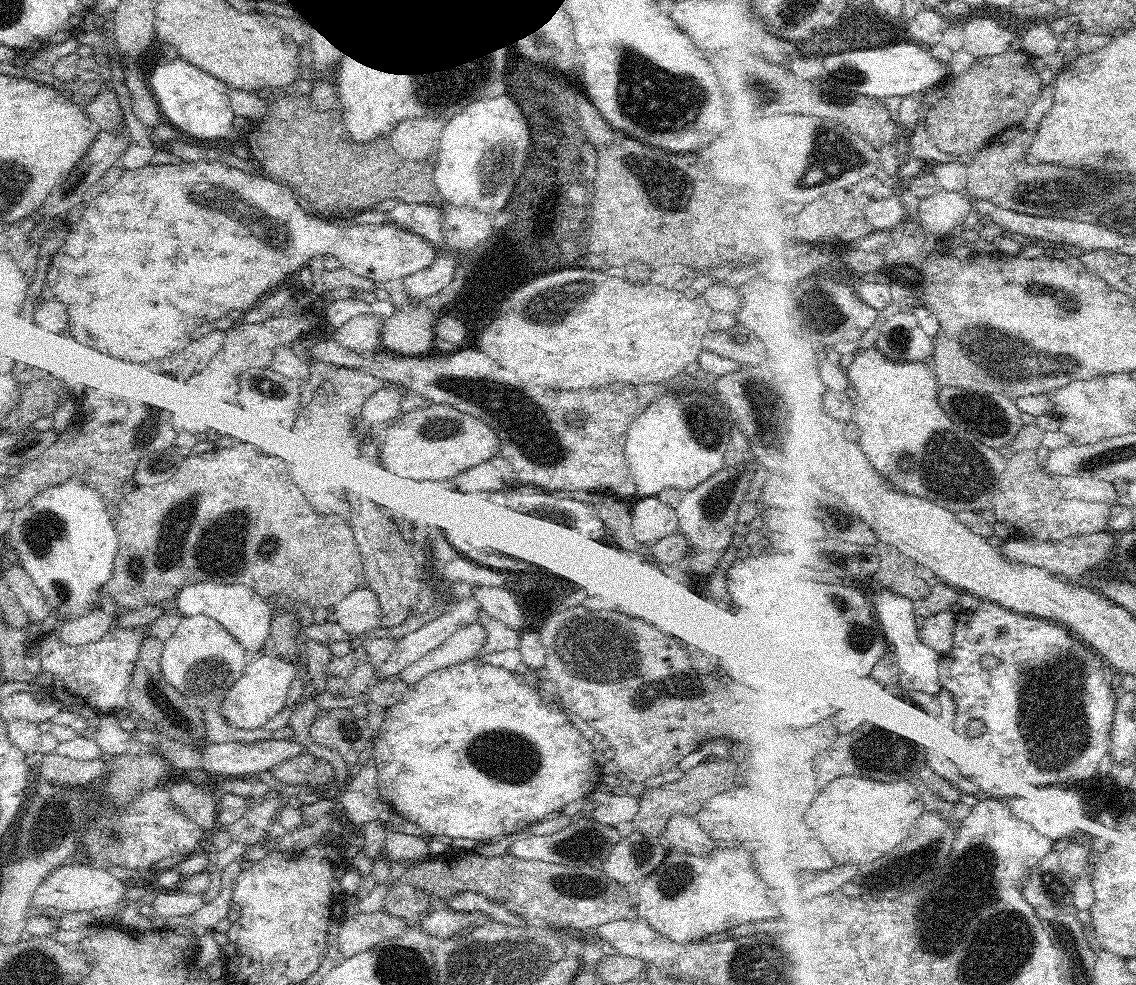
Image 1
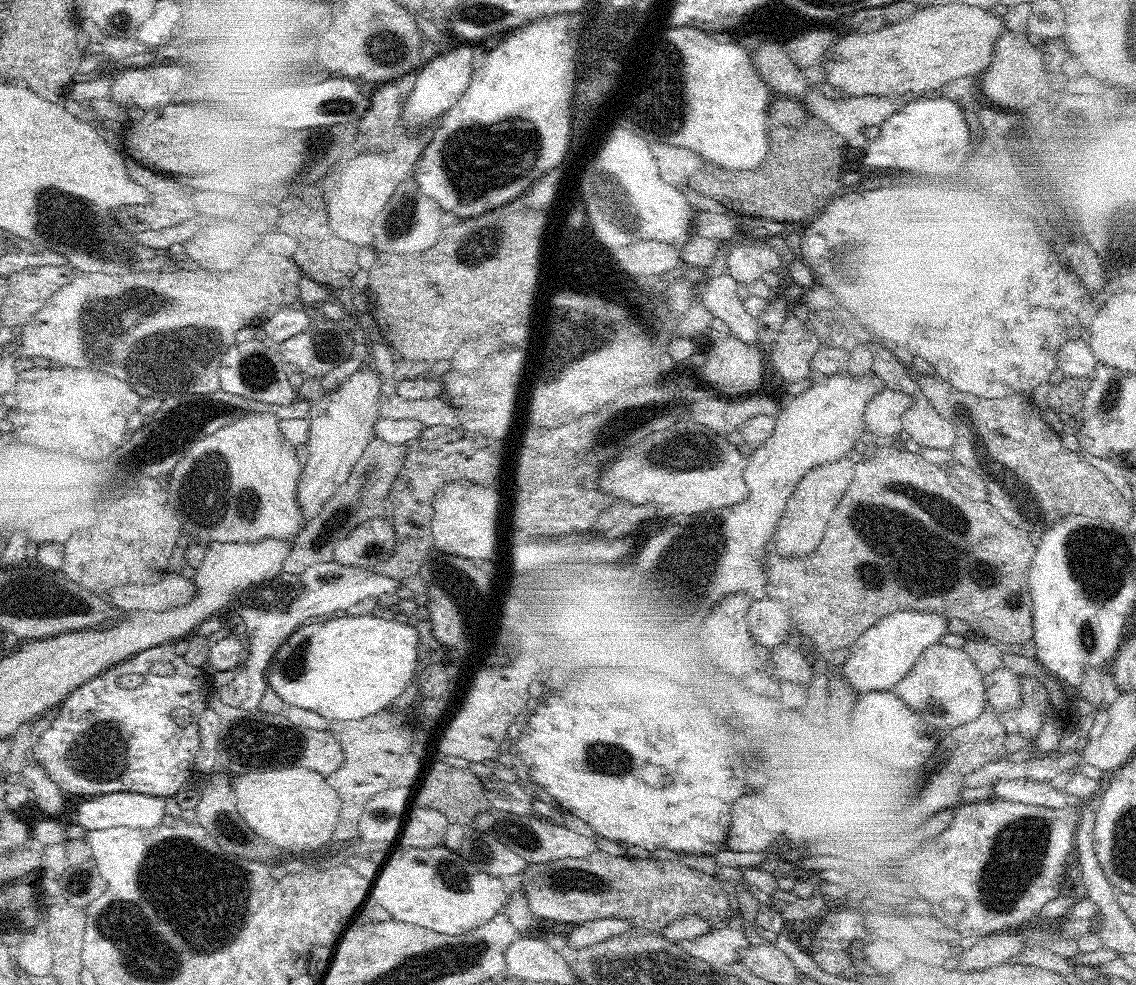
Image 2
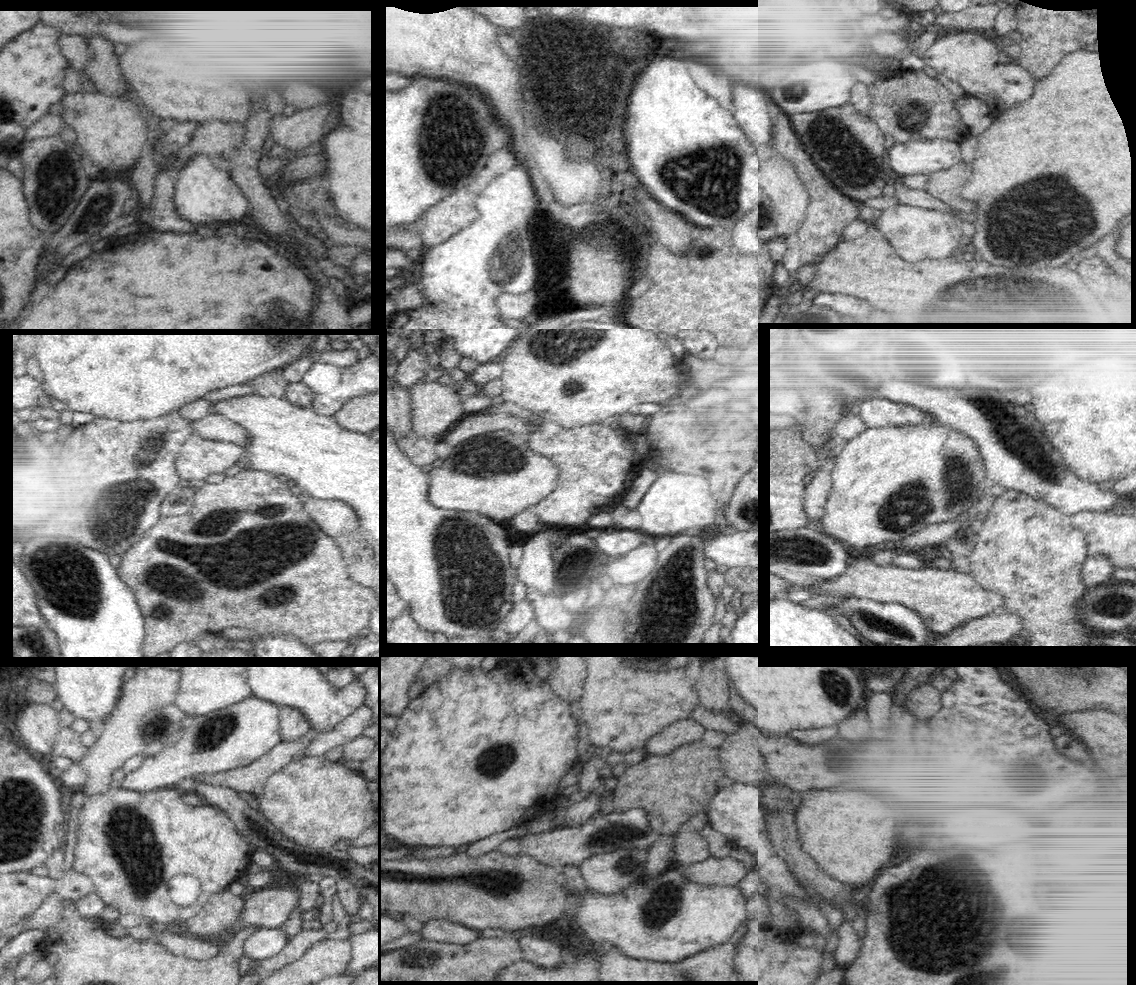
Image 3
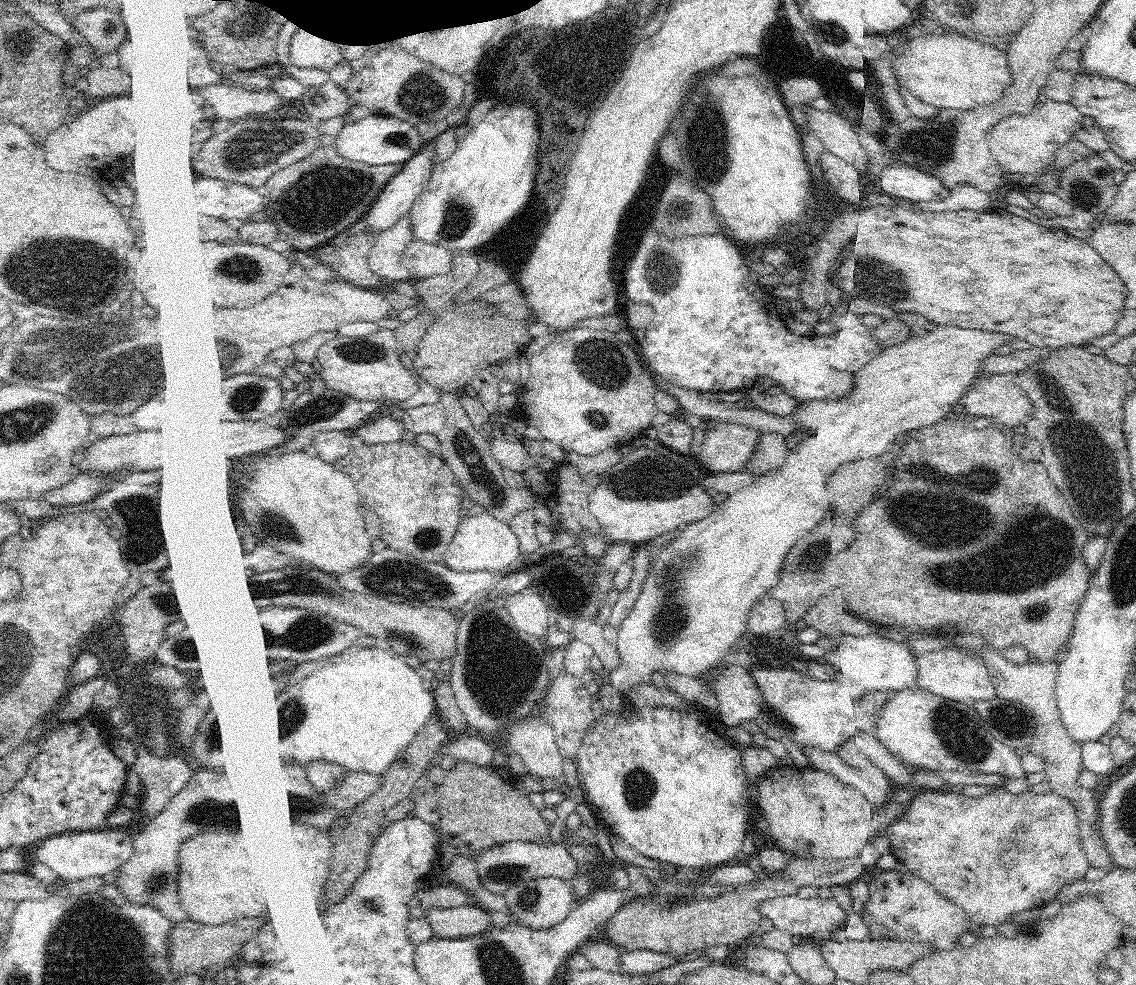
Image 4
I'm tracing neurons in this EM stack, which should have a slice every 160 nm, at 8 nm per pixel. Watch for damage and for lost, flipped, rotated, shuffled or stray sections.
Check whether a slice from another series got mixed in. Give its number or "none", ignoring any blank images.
none

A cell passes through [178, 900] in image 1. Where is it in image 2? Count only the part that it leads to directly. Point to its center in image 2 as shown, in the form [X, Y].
[936, 952]

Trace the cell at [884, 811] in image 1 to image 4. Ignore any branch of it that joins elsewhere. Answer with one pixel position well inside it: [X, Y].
[226, 874]

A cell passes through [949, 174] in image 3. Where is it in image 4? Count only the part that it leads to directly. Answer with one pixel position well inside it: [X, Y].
[203, 228]

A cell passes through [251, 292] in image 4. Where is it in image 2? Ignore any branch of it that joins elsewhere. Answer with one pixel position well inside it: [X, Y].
[219, 247]

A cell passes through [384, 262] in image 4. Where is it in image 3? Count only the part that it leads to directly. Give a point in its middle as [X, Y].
[779, 178]

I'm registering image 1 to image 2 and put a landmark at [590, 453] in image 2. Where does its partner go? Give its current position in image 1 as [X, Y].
[531, 430]

